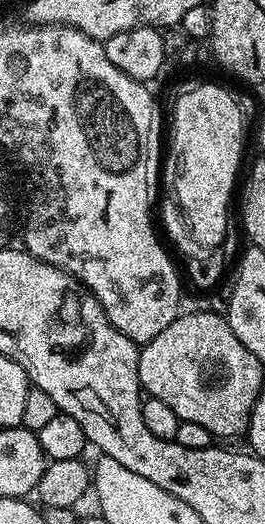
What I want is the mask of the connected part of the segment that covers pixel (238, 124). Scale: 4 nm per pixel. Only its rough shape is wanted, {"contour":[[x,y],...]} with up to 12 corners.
{"contour":[[218,83],[174,103],[162,223],[183,256],[219,250],[242,107]]}

